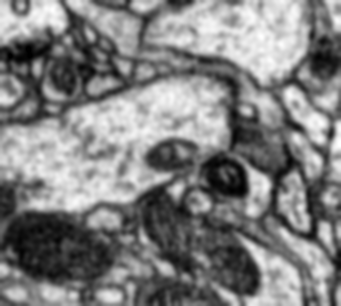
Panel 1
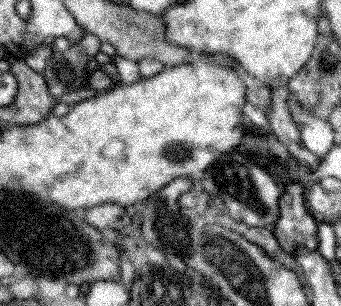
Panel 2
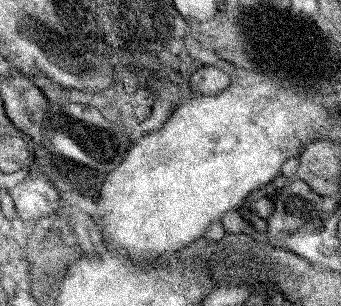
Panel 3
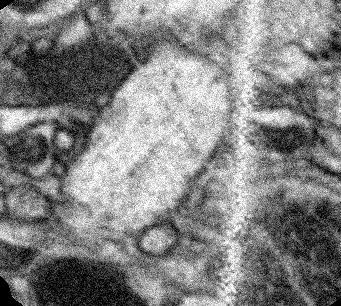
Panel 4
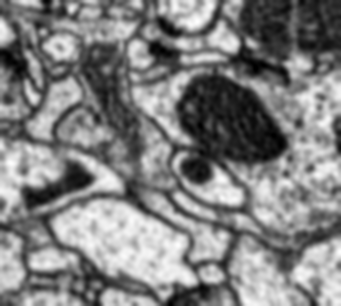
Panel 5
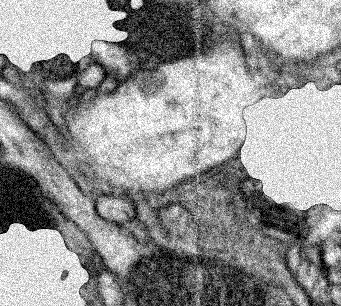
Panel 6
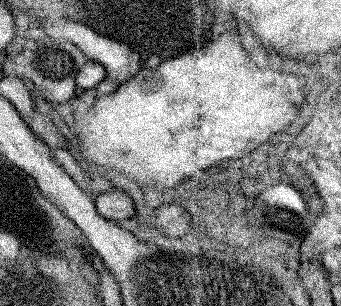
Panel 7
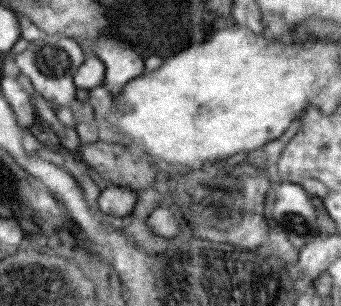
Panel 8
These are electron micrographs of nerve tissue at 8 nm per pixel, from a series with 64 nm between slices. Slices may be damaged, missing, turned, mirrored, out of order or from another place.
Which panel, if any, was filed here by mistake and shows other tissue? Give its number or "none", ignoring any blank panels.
5

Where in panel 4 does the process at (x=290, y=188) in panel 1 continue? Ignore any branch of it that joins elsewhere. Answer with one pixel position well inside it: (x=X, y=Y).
(x=334, y=153)

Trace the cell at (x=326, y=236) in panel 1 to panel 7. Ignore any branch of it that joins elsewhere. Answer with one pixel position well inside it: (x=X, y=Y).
(x=338, y=261)

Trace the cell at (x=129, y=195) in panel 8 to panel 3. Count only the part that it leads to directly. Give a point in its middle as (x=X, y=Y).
(x=209, y=81)

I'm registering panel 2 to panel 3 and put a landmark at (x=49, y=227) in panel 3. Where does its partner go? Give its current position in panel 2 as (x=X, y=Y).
(x=307, y=114)

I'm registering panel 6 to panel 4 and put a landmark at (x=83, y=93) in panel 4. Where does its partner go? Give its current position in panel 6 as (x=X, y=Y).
(x=137, y=48)

